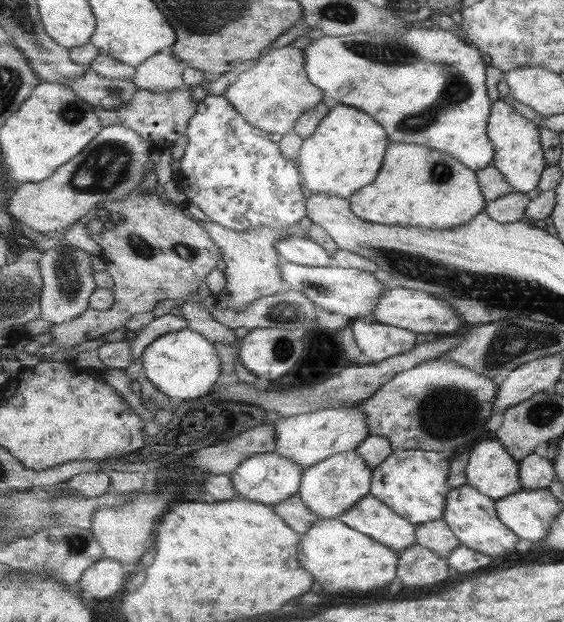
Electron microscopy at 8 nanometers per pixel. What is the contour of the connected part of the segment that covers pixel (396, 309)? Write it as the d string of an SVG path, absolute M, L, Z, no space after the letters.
M393 285L382 294L373 315L374 321L384 325L400 326L416 333L452 333L452 331L458 331L463 322L458 312L447 301L438 299L430 293L424 293L424 291L402 289L402 287Z

